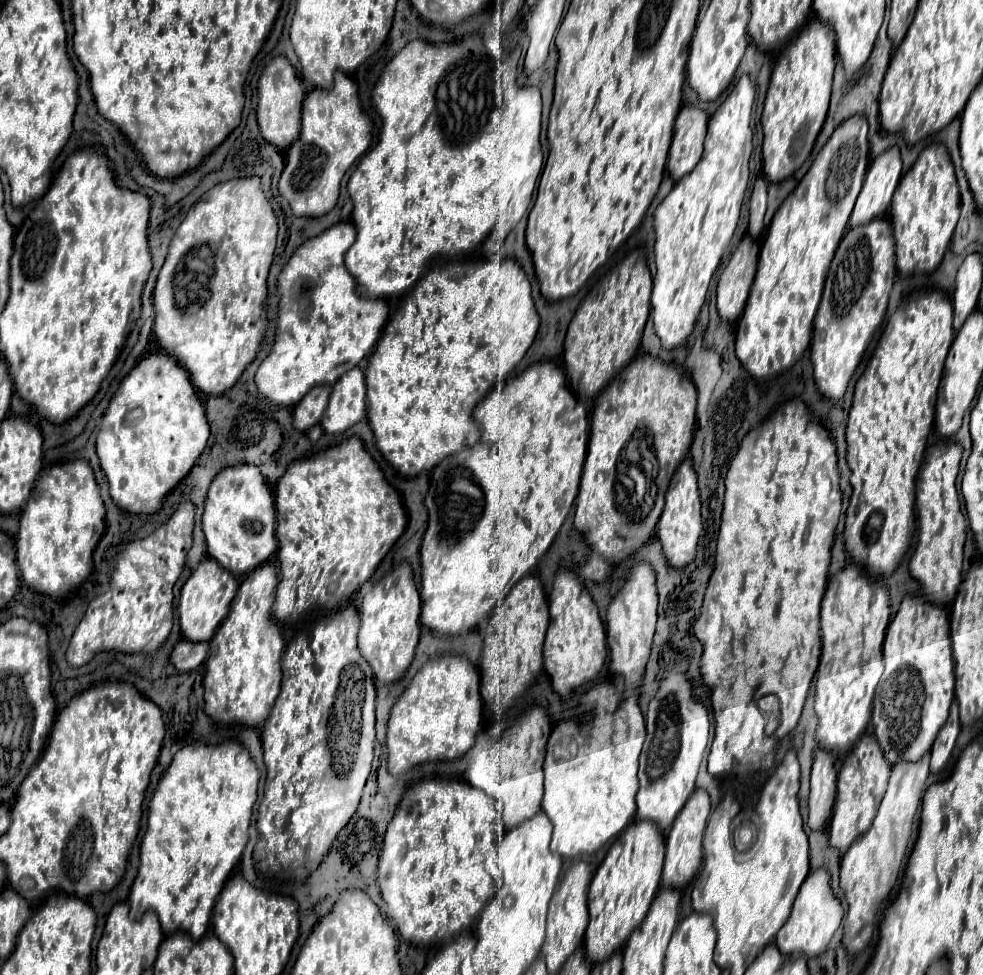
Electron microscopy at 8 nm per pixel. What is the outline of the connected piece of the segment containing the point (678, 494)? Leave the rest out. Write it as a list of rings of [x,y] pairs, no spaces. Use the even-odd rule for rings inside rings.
[[[686,457],[670,481],[670,487],[666,491],[666,505],[664,505],[660,523],[658,523],[658,539],[662,543],[662,549],[664,549],[664,555],[666,555],[670,567],[682,569],[690,561],[694,561],[698,537],[702,533],[700,507],[702,507],[702,503],[700,503],[700,495],[698,495],[696,471],[692,467],[692,459]]]

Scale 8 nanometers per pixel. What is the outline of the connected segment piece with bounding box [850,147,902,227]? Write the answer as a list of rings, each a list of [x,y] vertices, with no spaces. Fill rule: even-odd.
[[[898,147],[884,151],[870,163],[864,187],[858,195],[856,207],[850,217],[850,227],[866,225],[876,217],[886,215],[890,199],[898,187],[900,175],[902,175],[902,159]]]

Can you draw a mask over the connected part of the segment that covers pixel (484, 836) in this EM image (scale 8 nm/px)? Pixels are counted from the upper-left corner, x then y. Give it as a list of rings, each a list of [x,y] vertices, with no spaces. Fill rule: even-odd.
[[[426,779],[406,791],[400,801],[400,809],[388,823],[386,841],[378,863],[380,893],[402,939],[412,945],[444,943],[476,923],[482,909],[496,893],[494,879],[486,873],[484,861],[502,835],[504,825],[500,821],[498,827],[498,809],[494,799],[470,783],[454,779]]]

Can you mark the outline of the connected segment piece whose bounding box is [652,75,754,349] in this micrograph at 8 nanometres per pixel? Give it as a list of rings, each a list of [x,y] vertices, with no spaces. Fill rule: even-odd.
[[[742,75],[708,123],[700,163],[674,185],[654,213],[656,277],[652,291],[652,321],[664,349],[684,345],[692,333],[706,301],[710,279],[718,269],[738,225],[744,193],[750,181],[748,161],[752,153],[752,103],[754,85],[748,75]]]

